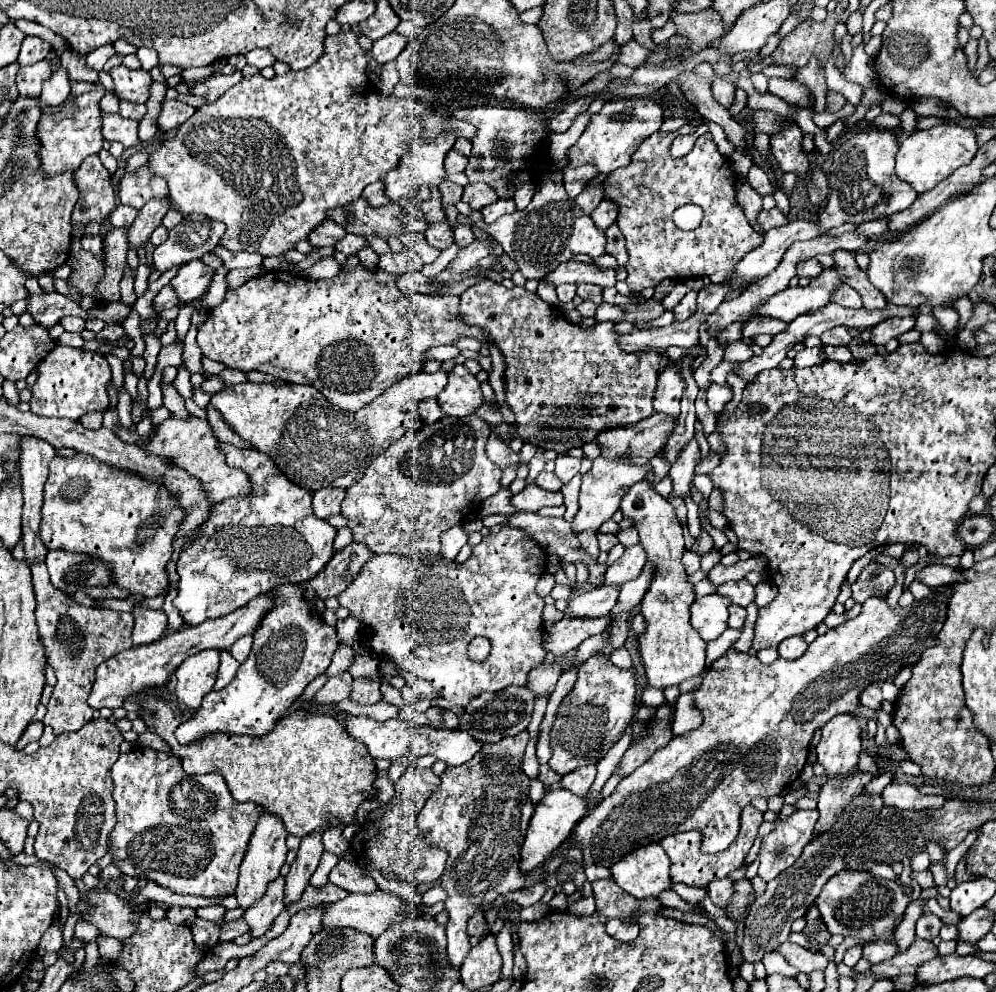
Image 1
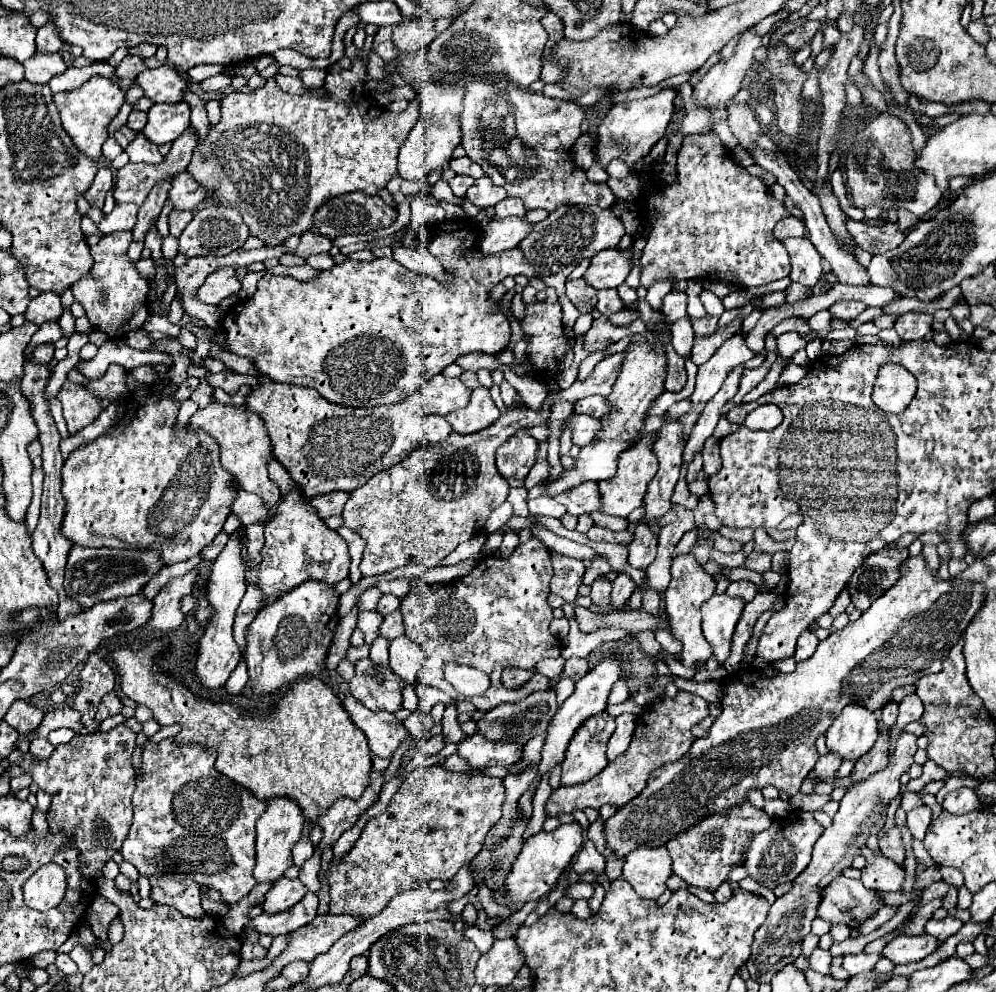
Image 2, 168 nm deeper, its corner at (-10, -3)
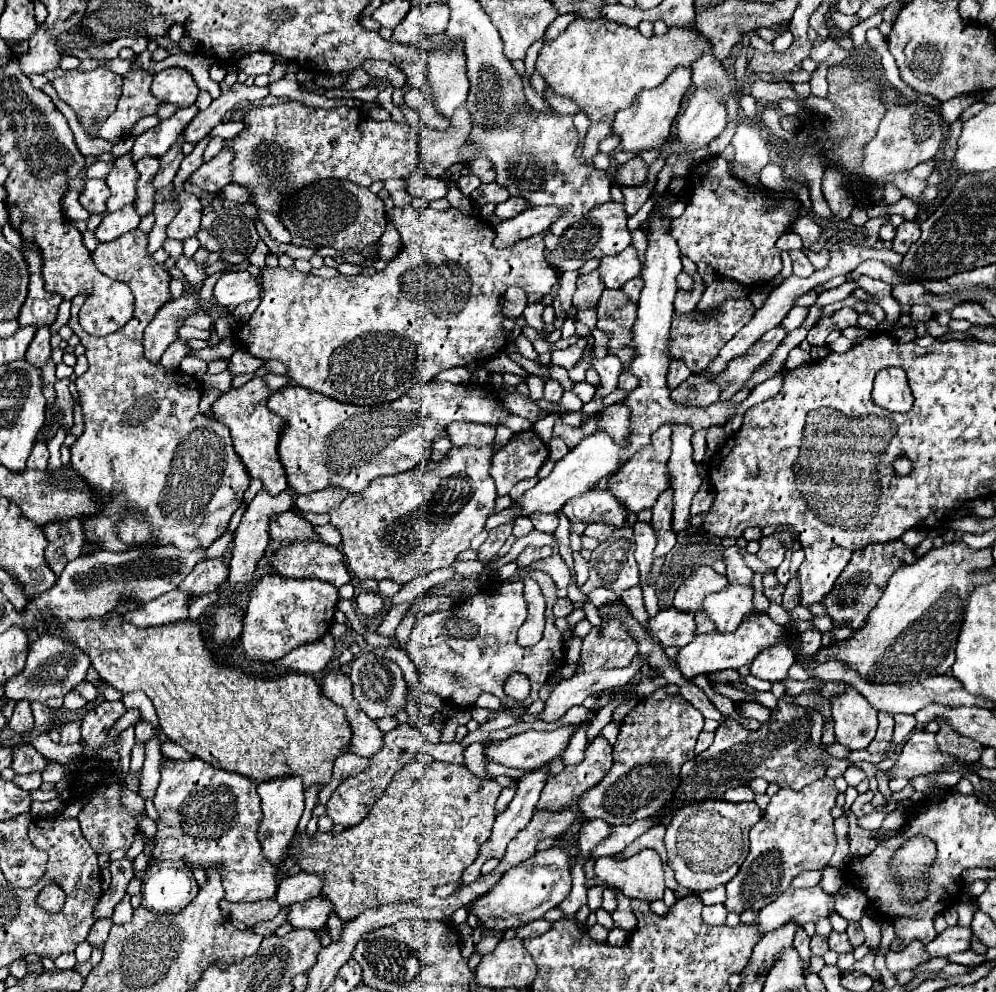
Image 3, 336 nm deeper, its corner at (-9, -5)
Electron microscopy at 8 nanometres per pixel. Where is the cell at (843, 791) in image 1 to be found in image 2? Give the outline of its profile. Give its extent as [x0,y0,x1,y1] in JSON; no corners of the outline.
[853,733,889,783]

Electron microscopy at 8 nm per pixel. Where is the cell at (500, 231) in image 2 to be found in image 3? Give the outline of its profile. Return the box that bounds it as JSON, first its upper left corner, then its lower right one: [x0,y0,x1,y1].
[494,207,560,249]

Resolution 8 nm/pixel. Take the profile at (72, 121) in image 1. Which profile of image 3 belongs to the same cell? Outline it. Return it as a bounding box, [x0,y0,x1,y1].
[52,69,122,137]

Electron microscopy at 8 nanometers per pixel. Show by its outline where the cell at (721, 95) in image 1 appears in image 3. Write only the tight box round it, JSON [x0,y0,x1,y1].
[732,123,768,183]

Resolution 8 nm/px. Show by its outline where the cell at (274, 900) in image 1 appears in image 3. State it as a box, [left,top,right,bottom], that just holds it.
[276,871,322,907]

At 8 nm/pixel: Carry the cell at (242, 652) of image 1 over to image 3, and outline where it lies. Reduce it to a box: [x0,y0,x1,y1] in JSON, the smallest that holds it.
[210,377,288,495]

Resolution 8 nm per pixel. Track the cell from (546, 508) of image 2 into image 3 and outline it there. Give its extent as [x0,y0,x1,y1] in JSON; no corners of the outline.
[530,513,558,533]

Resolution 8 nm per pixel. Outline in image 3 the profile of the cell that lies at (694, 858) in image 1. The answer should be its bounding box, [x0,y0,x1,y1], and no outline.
[664,799,762,893]

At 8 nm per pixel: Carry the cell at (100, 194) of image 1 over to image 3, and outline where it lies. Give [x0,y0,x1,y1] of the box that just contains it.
[80,179,110,213]

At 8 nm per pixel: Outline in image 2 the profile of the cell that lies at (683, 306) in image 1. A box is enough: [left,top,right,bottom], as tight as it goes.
[671,317,693,359]

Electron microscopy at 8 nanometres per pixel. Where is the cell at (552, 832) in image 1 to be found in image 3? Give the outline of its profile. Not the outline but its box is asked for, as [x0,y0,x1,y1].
[472,845,572,931]

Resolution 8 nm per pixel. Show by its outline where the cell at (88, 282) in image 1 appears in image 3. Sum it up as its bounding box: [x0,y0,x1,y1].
[68,229,250,551]

